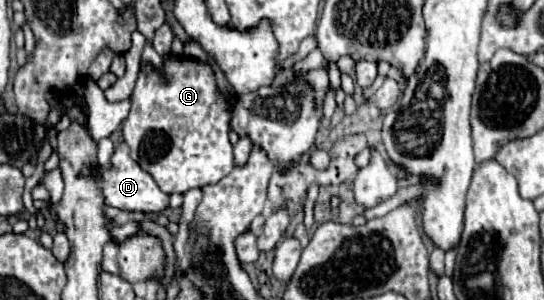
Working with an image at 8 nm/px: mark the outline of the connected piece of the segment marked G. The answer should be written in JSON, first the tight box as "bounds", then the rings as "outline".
{"bounds":[123,56,235,194],"outline":[[[167,56],[165,58],[165,68],[163,70],[157,70],[153,66],[141,66],[141,72],[139,72],[139,78],[137,78],[137,84],[135,84],[135,90],[131,94],[131,112],[129,112],[129,118],[123,122],[123,138],[125,142],[129,144],[131,148],[131,158],[145,170],[153,176],[153,180],[157,182],[157,186],[167,192],[167,194],[173,194],[173,192],[187,192],[191,188],[203,188],[205,184],[217,184],[225,174],[229,174],[235,166],[233,162],[233,146],[229,142],[229,128],[231,128],[231,110],[235,106],[235,98],[221,98],[217,94],[217,86],[215,86],[215,76],[213,76],[213,70],[203,64],[203,62],[197,62],[197,60],[179,60],[177,56]]]}

